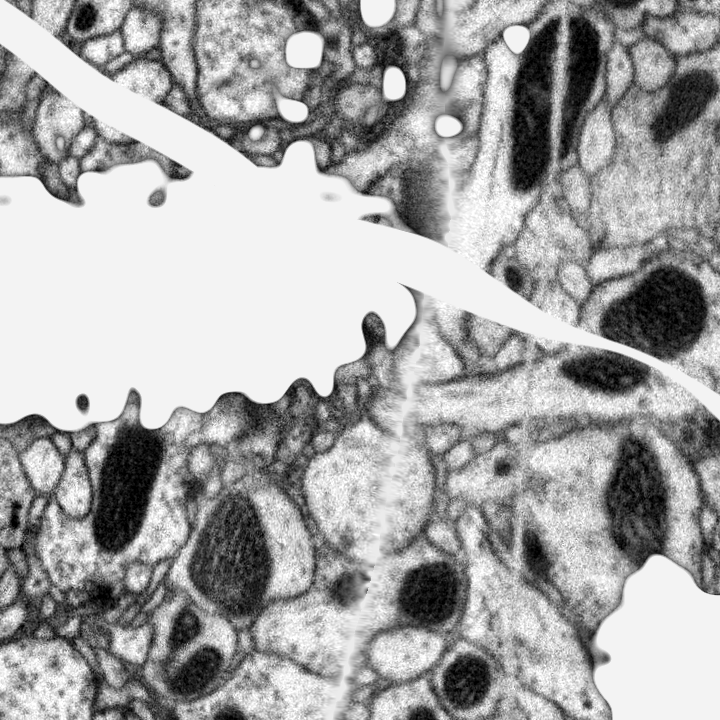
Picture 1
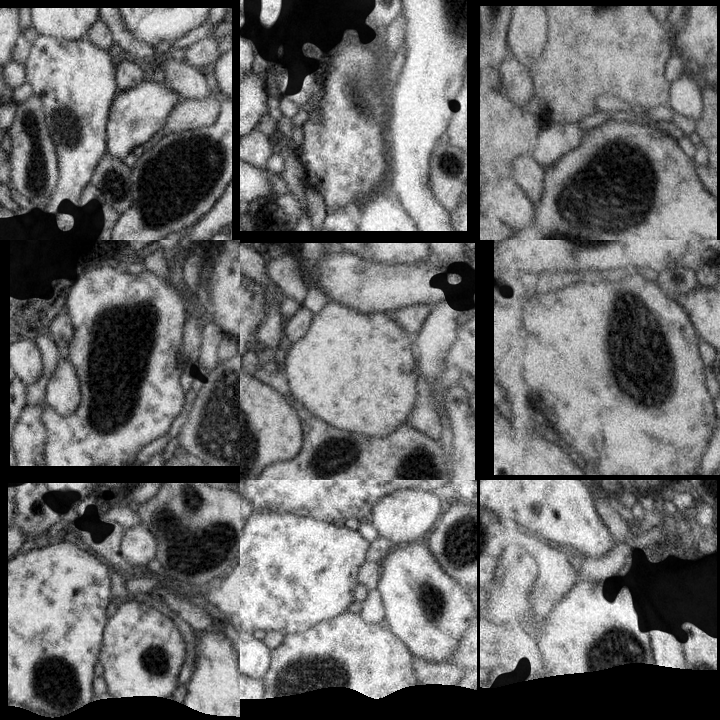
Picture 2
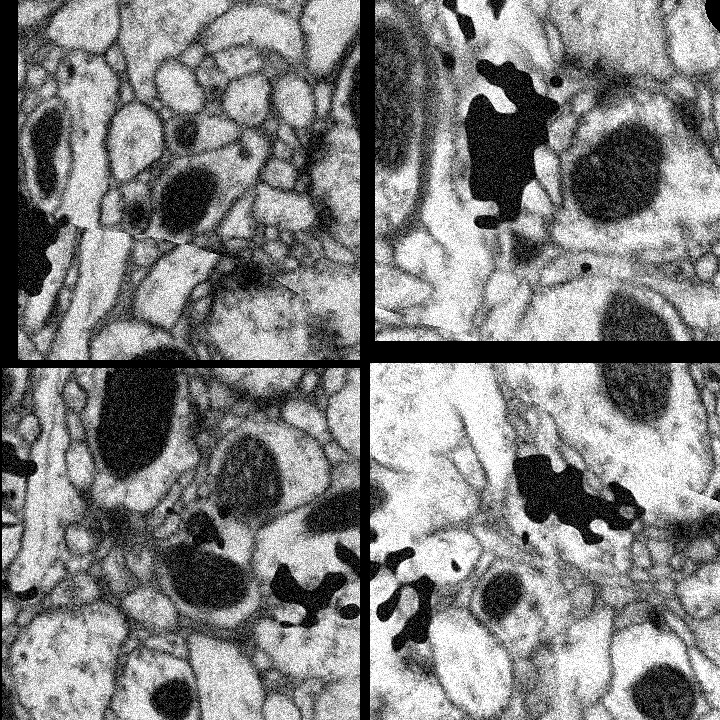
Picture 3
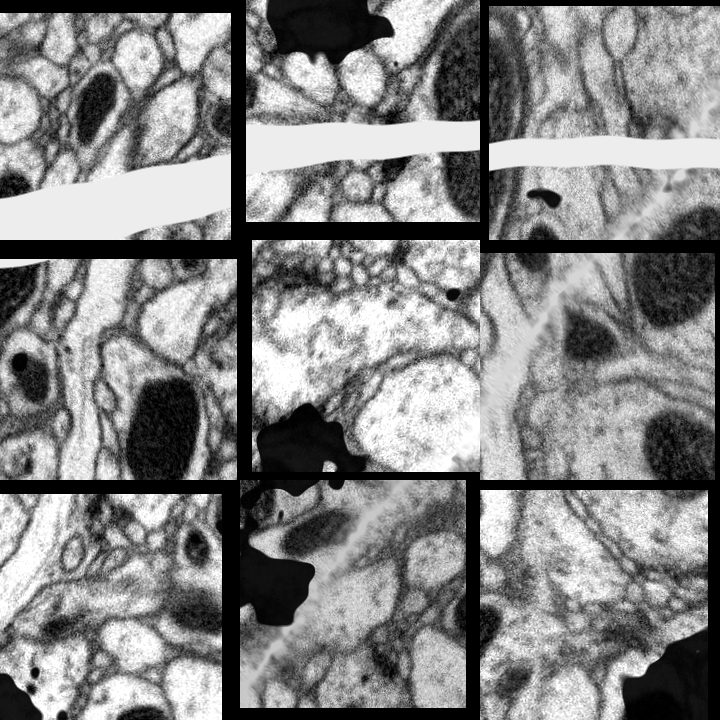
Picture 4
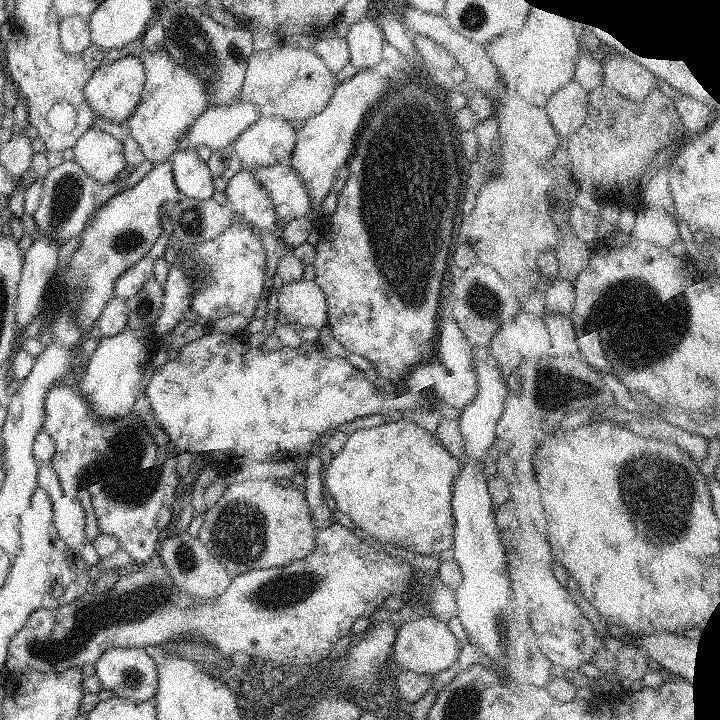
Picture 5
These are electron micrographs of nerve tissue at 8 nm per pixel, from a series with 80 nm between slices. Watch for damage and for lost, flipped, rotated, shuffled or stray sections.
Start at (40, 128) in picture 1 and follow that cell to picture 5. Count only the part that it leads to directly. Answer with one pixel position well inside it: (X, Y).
(14, 155)

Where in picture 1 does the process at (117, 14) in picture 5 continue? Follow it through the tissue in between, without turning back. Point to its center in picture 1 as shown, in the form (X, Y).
(140, 29)

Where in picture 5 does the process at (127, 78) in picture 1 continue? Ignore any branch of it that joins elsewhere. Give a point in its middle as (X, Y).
(114, 90)

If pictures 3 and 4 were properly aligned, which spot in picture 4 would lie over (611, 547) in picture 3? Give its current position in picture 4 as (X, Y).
(606, 583)

